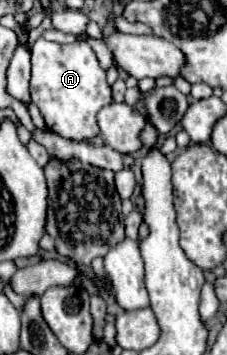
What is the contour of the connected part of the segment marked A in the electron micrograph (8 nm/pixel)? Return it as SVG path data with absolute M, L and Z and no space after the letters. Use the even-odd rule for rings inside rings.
M37 38L31 46L31 100L41 110L45 124L63 138L69 140L85 140L99 134L99 126L95 114L113 102L111 86L107 84L105 70L101 68L95 52L87 42L73 42L73 44L57 44L45 38Z

